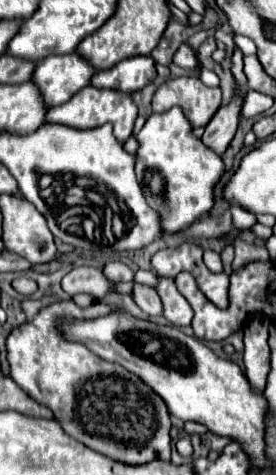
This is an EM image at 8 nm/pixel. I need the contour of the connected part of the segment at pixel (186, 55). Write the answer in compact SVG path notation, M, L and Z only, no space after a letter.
M184 42L184 44L178 48L178 52L174 54L174 64L178 64L178 66L184 68L184 70L196 70L196 68L200 68L198 52L196 52L188 42Z

